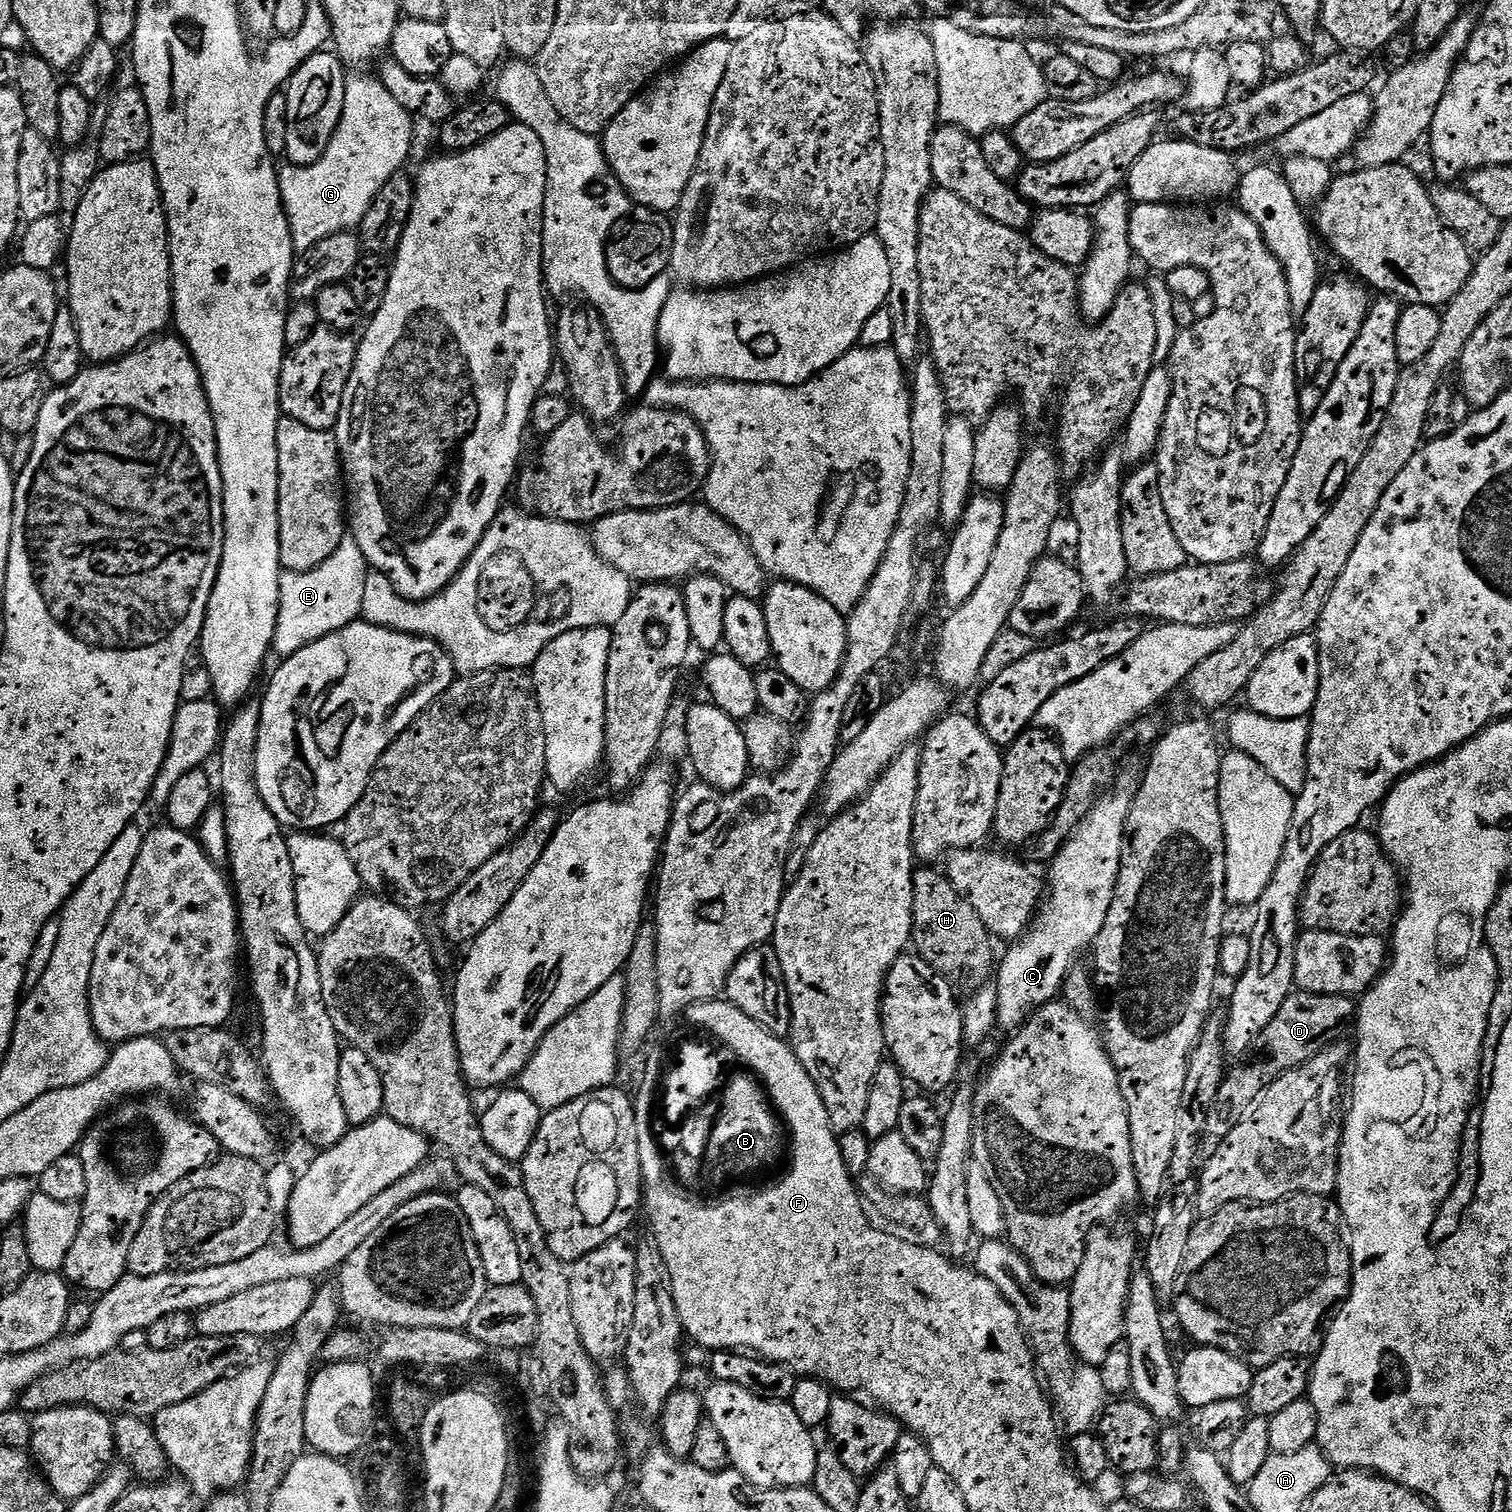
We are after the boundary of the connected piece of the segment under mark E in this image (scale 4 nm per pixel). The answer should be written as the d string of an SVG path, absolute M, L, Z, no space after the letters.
M345 538L338 550L314 570L281 571L280 609L272 639L275 655L280 658L293 656L298 650L310 646L310 642L318 642L318 638L326 638L326 634L334 634L347 624L357 623L362 610L362 589L366 587L369 571L368 559L362 554L358 542L351 538Z

